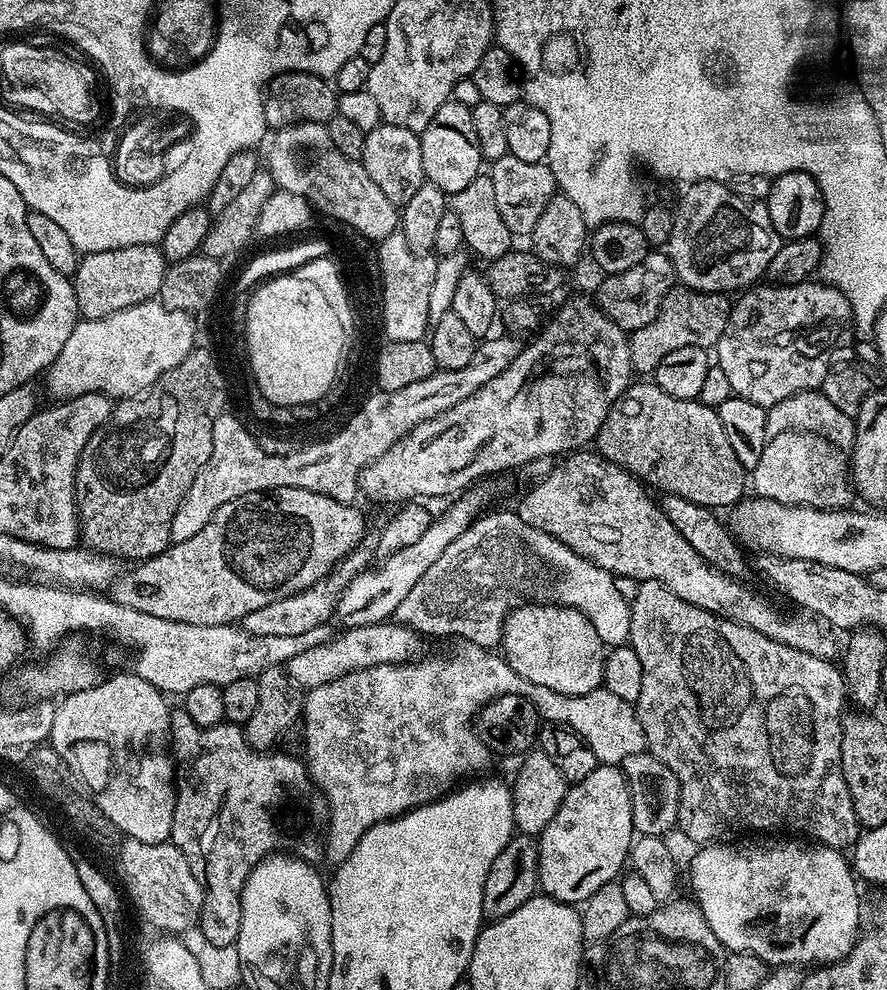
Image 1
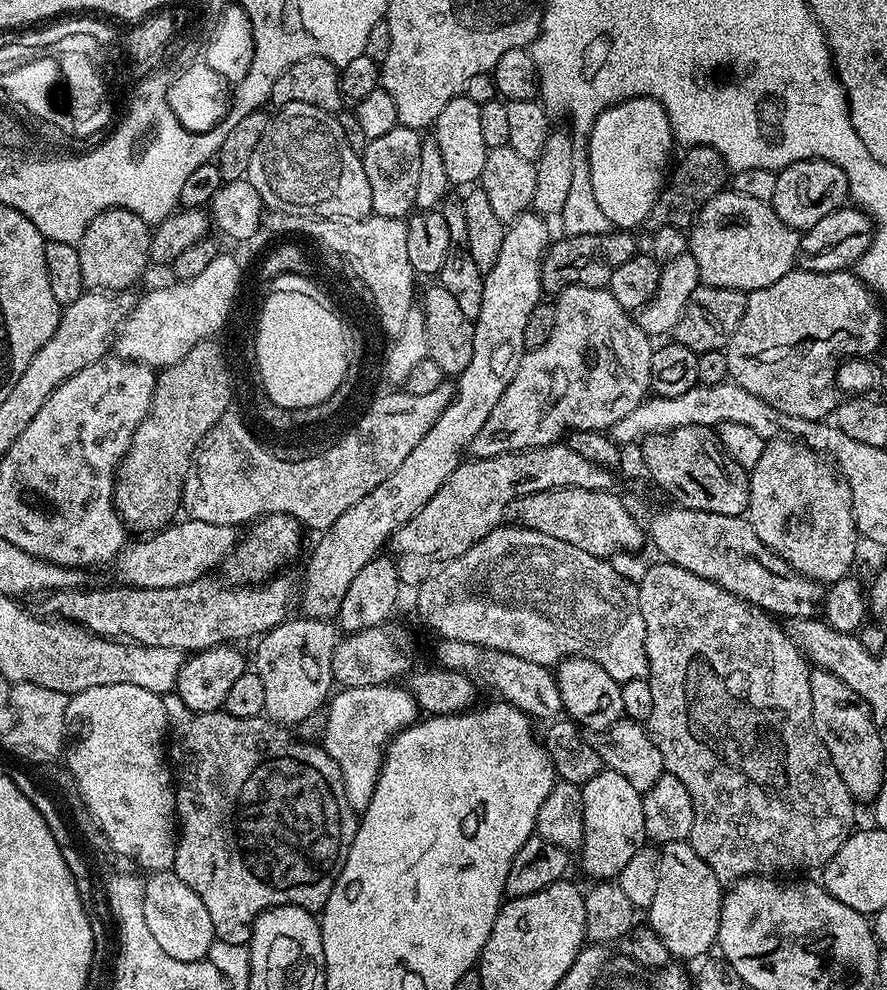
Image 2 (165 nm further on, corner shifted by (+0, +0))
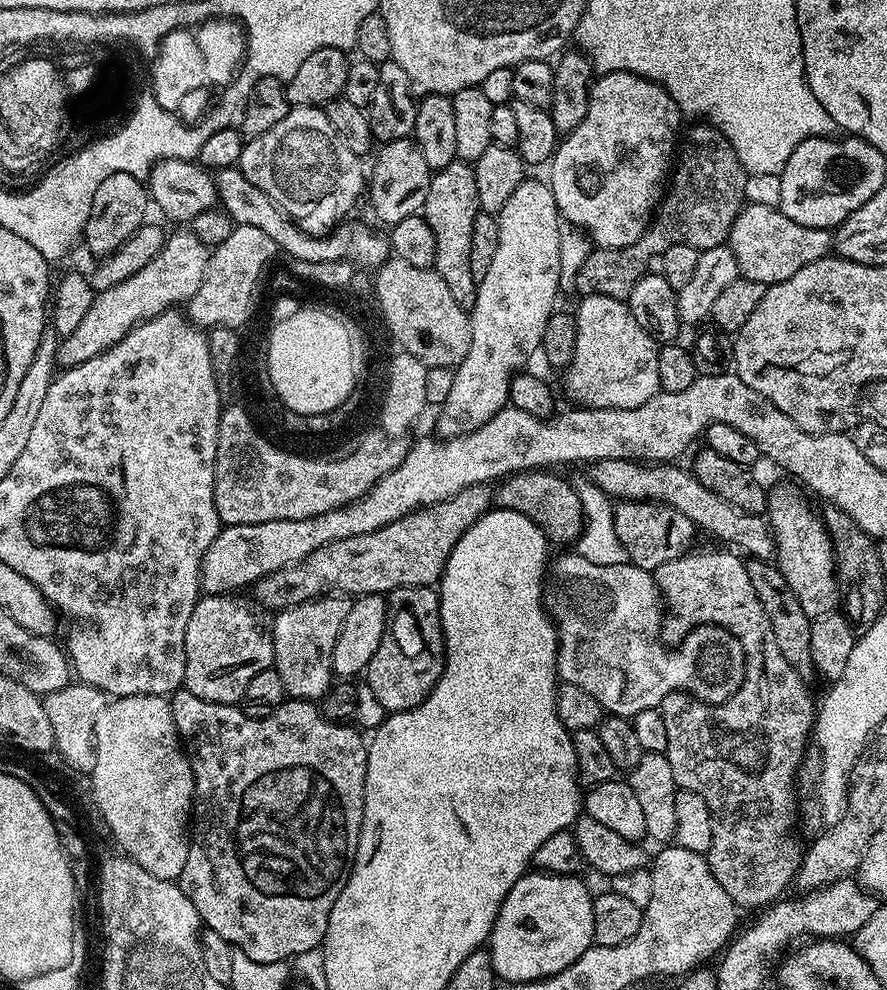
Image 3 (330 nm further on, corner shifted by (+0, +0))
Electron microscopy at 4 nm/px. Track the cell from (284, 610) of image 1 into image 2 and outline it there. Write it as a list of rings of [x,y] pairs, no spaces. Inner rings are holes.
[[[529,210],[523,212],[517,220],[504,229],[502,251],[494,268],[484,273],[482,290],[482,310],[474,321],[474,354],[470,366],[462,370],[454,384],[452,401],[442,410],[438,422],[426,430],[426,438],[410,450],[402,466],[386,478],[362,502],[354,502],[338,522],[323,529],[320,541],[308,560],[308,569],[304,572],[304,585],[298,588],[298,608],[309,620],[327,620],[339,617],[342,598],[350,590],[350,582],[358,575],[358,570],[366,566],[375,556],[381,555],[380,548],[391,541],[393,534],[402,527],[454,474],[456,467],[462,463],[463,452],[471,449],[474,434],[490,418],[490,410],[498,406],[498,398],[506,394],[506,386],[518,374],[518,366],[525,354],[526,322],[530,314],[542,302],[542,278],[540,264],[548,250],[549,221]]]

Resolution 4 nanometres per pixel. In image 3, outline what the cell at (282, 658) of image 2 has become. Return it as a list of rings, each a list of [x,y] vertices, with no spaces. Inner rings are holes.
[[[325,594],[275,613],[276,621],[270,624],[272,663],[289,697],[316,702],[332,687],[334,642],[338,642],[342,622],[346,622],[351,605],[352,600],[347,595]]]

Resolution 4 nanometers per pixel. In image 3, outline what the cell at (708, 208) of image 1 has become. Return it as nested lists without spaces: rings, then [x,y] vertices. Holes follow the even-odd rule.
[[[745,203],[726,243],[738,262],[740,276],[767,286],[790,278],[790,274],[798,274],[802,266],[810,266],[810,262],[829,255],[834,248],[834,236],[827,228],[802,226],[786,218],[779,208]]]

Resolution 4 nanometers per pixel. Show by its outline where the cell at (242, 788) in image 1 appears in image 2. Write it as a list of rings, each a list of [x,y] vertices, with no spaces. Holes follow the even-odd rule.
[[[175,694],[163,697],[168,730],[170,733],[170,748],[176,751],[176,760],[180,765],[175,765],[174,772],[178,777],[179,787],[176,788],[176,814],[178,817],[178,839],[176,841],[176,863],[174,871],[198,898],[202,898],[202,906],[210,913],[210,922],[214,922],[214,934],[216,939],[222,942],[234,942],[235,944],[247,944],[252,938],[252,923],[263,912],[278,906],[293,904],[302,906],[308,912],[316,914],[323,909],[326,898],[330,898],[330,890],[342,874],[342,866],[350,854],[350,846],[354,842],[357,813],[352,811],[350,802],[346,798],[342,770],[338,762],[334,760],[319,743],[308,744],[300,740],[285,725],[276,724],[267,716],[255,716],[254,718],[234,718],[223,710],[219,712],[195,712],[182,702],[182,698]]]

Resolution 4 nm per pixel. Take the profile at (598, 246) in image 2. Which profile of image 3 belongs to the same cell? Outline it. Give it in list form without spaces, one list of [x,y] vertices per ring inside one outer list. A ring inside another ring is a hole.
[[[707,122],[693,124],[696,125],[689,130],[688,137],[686,137],[686,132],[682,143],[679,145],[678,159],[674,164],[675,171],[670,176],[672,197],[668,200],[668,213],[660,217],[657,215],[651,221],[650,226],[645,228],[643,234],[630,246],[625,248],[593,247],[590,258],[586,258],[586,262],[582,262],[582,270],[578,270],[576,275],[574,288],[575,291],[580,291],[581,297],[609,296],[615,300],[627,301],[630,290],[634,290],[636,283],[649,271],[648,263],[651,260],[653,263],[671,244],[685,244],[703,250],[727,241],[730,230],[746,203],[744,195],[746,194],[748,173],[745,172],[734,146],[730,146],[727,138],[714,125]]]

